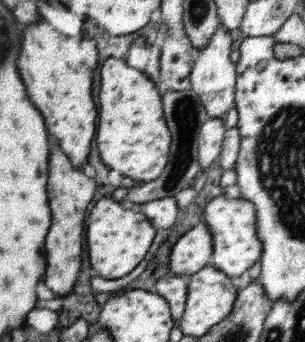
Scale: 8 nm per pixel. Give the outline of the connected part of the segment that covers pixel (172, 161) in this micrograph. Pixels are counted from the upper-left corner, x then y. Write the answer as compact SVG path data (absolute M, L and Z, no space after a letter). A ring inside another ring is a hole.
M191 88L183 91L166 90L162 91L163 111L168 113L166 121L168 127L172 127L172 146L170 146L170 154L168 155L168 163L164 167L162 173L156 177L156 181L146 181L142 185L135 185L128 189L130 191L126 199L133 202L136 206L150 201L164 199L164 197L175 197L181 189L189 187L192 179L196 177L196 173L201 171L198 164L198 145L199 134L208 119L206 109L198 96Z

